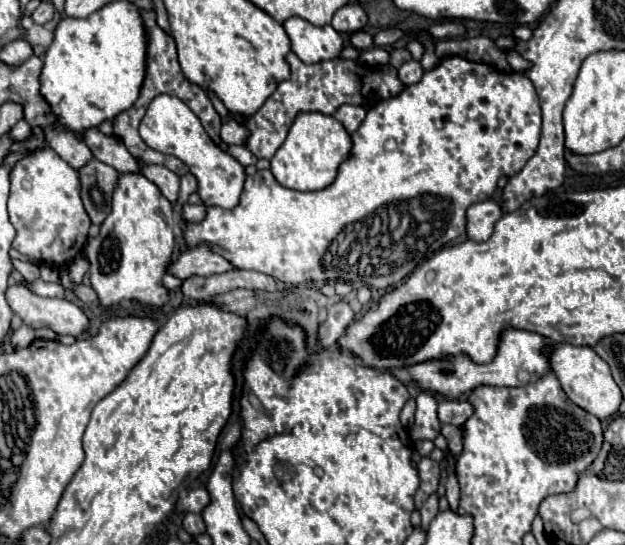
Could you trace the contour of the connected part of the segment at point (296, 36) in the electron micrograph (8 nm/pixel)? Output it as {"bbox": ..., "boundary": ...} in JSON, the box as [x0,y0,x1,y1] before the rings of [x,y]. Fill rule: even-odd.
{"bbox":[284,17,344,63],"boundary":[[[292,17],[284,23],[284,31],[292,41],[292,51],[306,63],[330,61],[340,55],[344,41],[332,25],[314,27],[312,23]]]}

